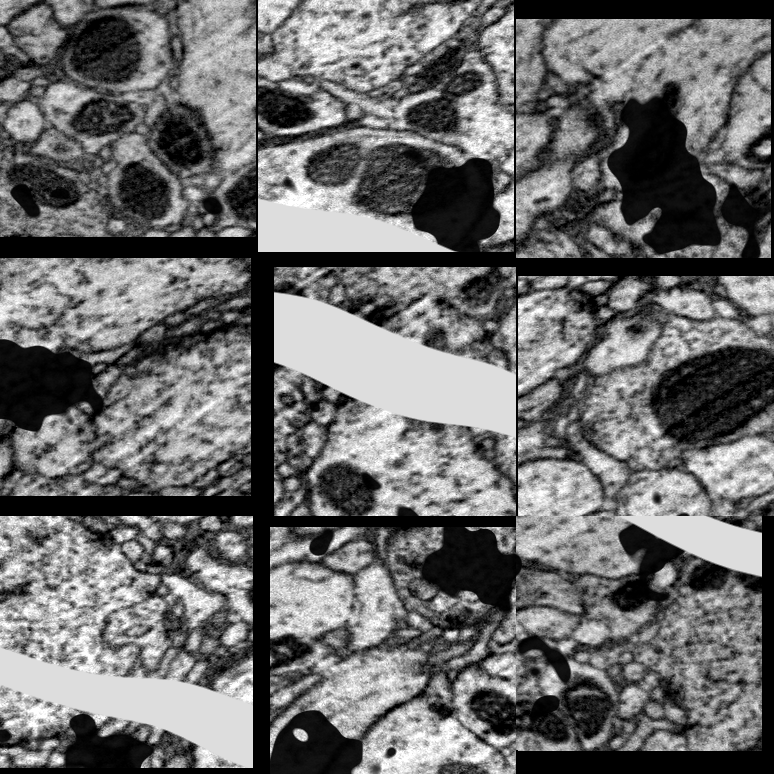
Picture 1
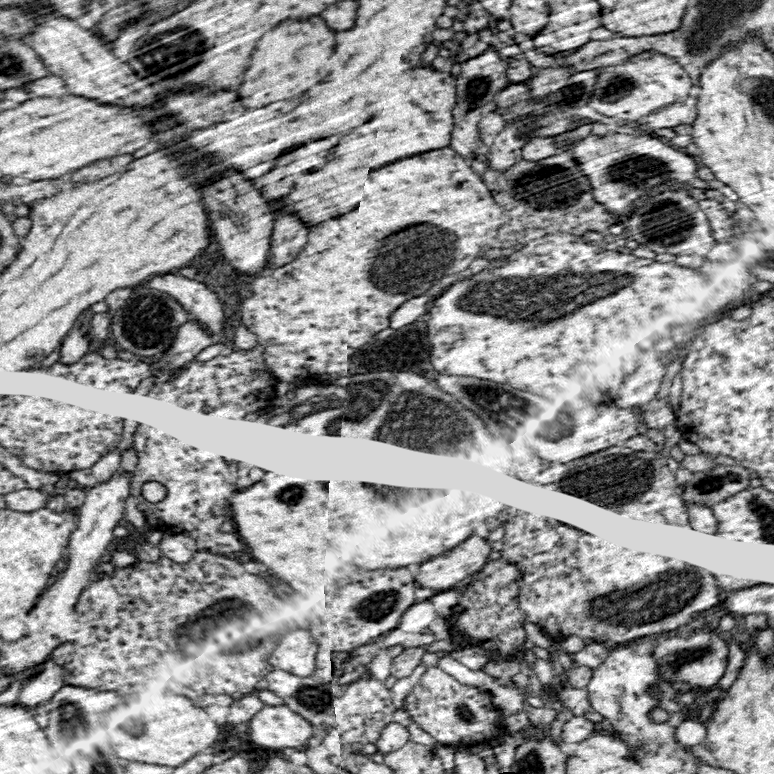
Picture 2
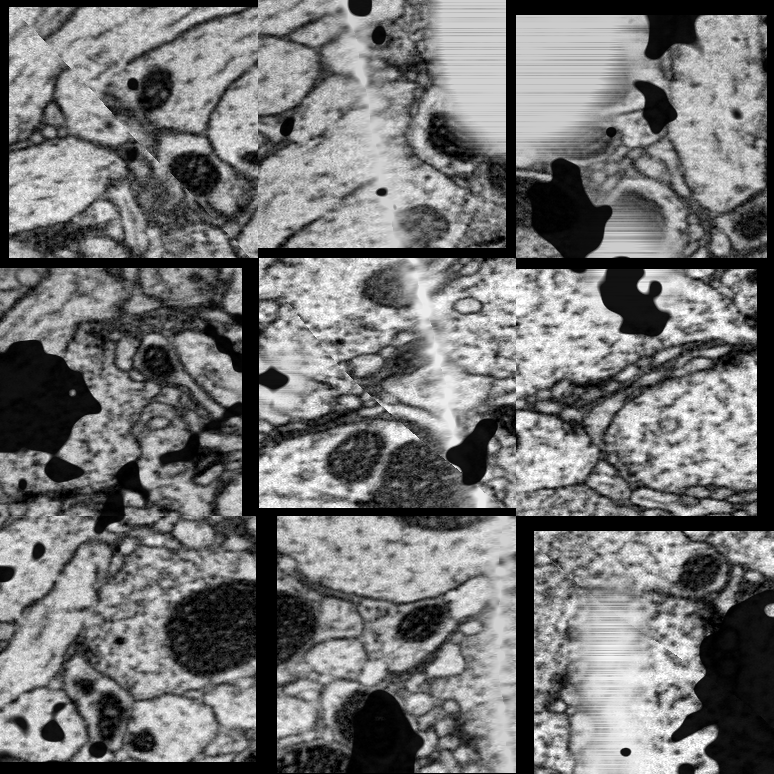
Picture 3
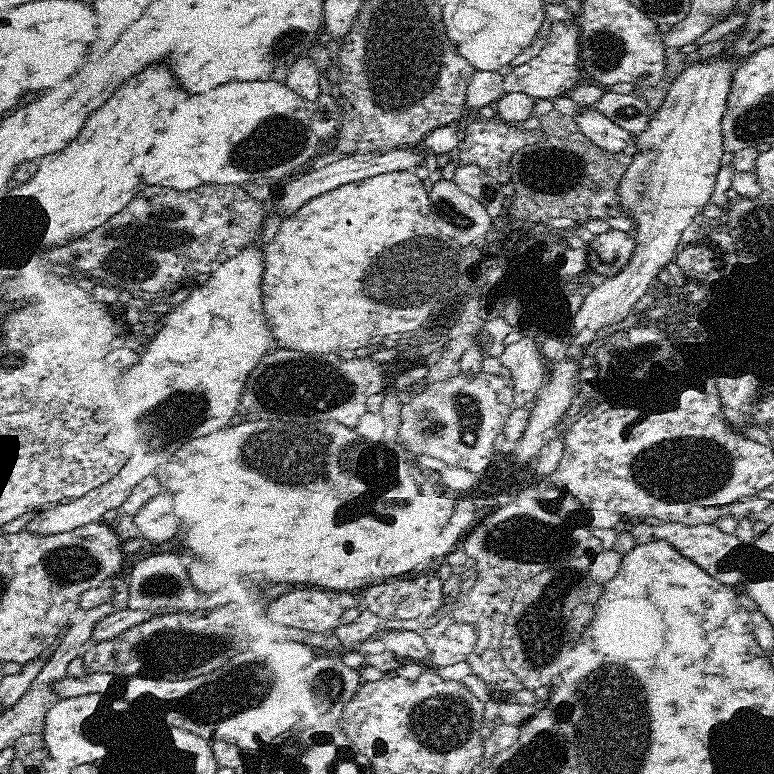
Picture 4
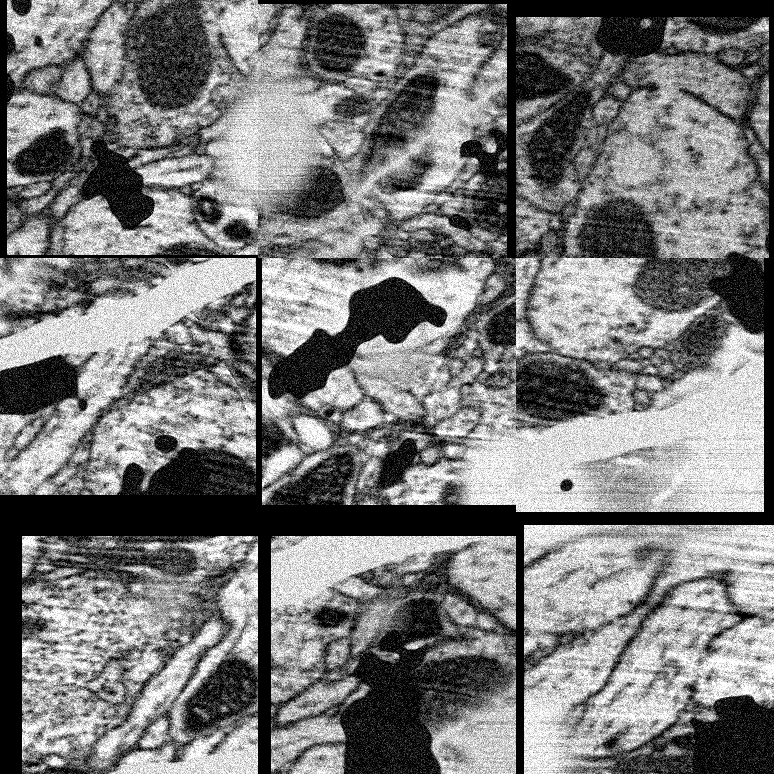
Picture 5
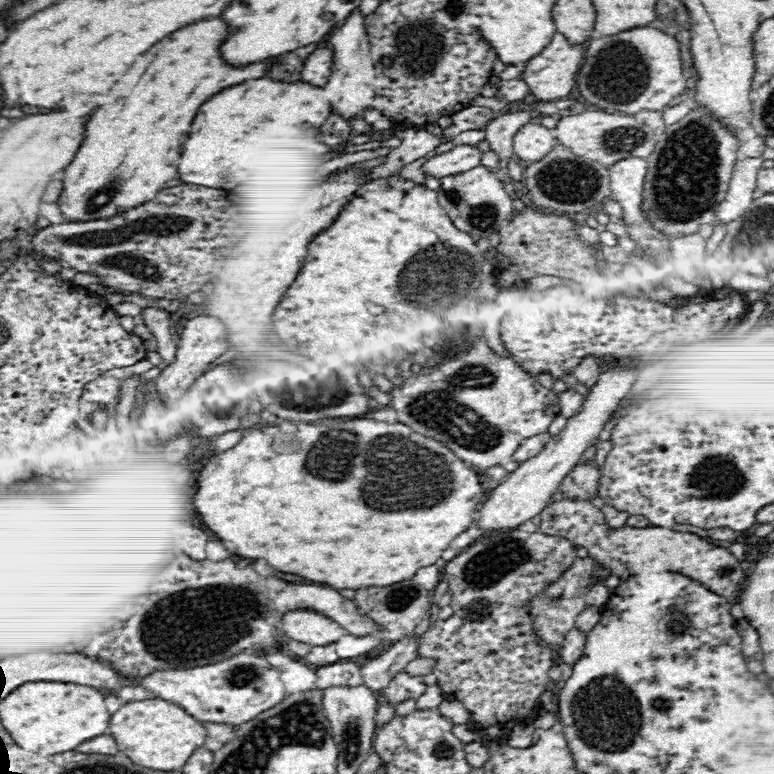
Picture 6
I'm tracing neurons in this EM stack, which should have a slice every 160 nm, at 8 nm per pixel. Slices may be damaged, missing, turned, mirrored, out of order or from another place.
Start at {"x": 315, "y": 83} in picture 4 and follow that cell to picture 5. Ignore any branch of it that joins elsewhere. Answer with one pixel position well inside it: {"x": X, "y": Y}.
{"x": 75, "y": 85}

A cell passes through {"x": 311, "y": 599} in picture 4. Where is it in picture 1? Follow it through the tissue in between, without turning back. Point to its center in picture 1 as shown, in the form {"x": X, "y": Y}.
{"x": 553, "y": 624}

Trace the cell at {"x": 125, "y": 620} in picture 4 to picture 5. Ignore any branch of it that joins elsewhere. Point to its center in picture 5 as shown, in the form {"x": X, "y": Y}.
{"x": 313, "y": 702}

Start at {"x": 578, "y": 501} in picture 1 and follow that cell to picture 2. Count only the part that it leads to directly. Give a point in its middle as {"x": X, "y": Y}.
{"x": 3, "y": 749}

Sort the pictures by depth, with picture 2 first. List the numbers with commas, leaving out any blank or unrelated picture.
2, 3, 1, 6, 5, 4

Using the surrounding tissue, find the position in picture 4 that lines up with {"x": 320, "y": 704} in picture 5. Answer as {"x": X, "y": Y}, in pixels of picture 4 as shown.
{"x": 66, "y": 656}

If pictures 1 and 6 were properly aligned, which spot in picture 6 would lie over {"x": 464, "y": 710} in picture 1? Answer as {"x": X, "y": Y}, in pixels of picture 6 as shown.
{"x": 442, "y": 190}

